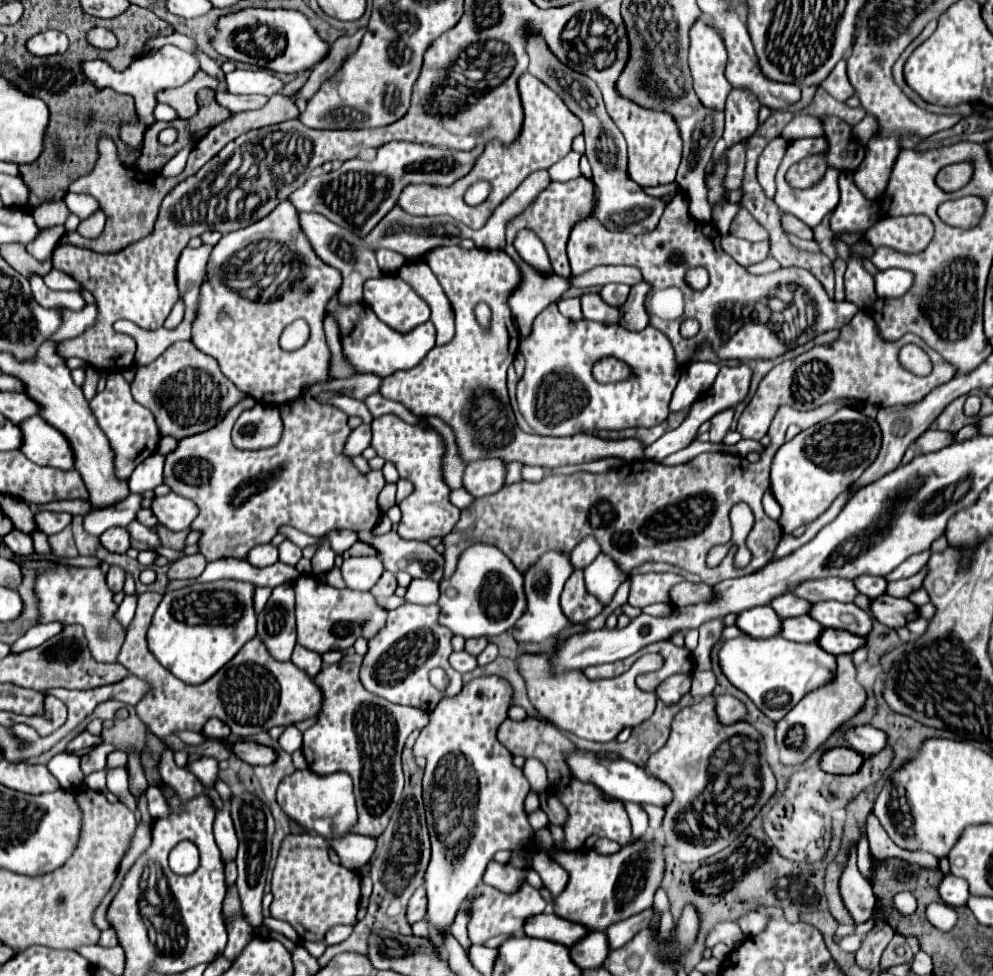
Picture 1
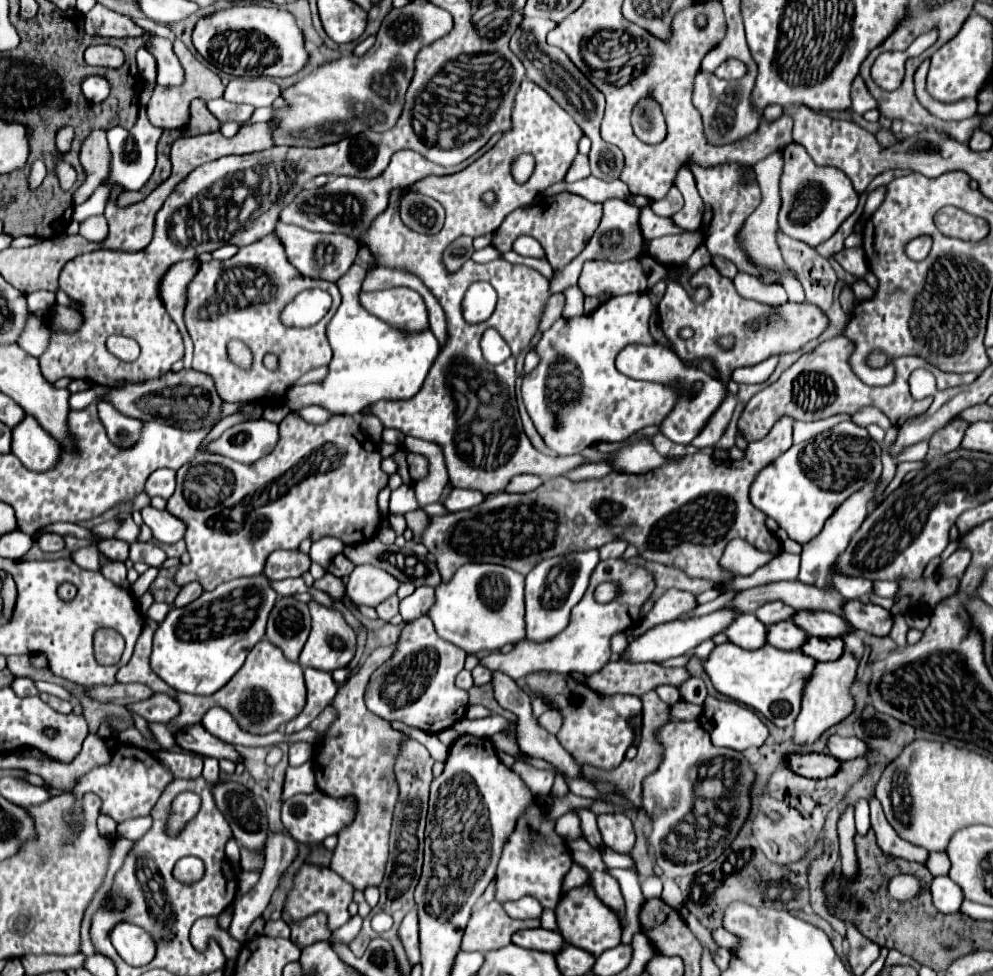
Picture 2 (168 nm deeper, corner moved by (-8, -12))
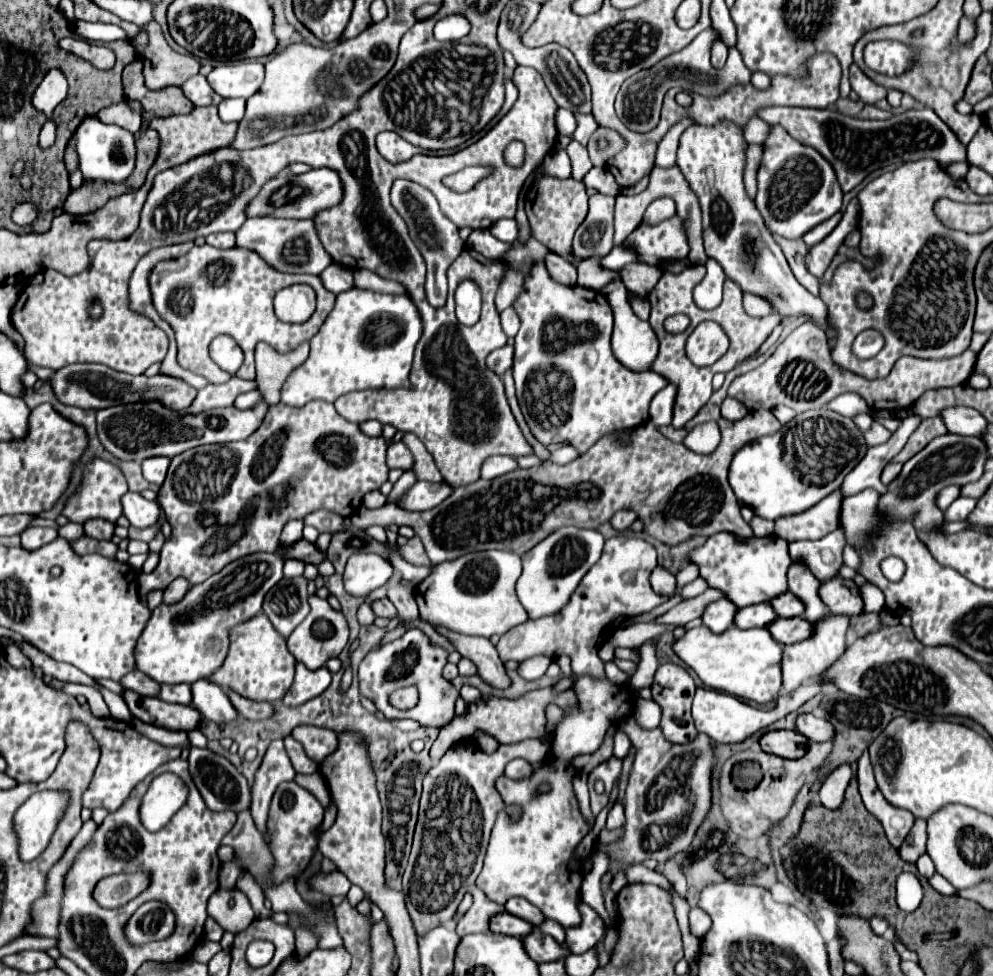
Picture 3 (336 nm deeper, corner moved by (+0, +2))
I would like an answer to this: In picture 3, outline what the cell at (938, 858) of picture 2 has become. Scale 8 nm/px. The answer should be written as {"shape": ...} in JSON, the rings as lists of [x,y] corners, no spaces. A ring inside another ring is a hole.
{"shape":[[[915,820],[915,826],[911,828],[905,842],[901,844],[899,852],[907,862],[915,862],[919,856],[927,852],[927,824],[923,820]]]}

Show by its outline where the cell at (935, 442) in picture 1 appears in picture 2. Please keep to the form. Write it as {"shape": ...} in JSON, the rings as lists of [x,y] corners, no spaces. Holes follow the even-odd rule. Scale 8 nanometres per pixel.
{"shape":[[[919,442],[919,444],[913,444],[909,448],[903,448],[897,456],[897,462],[919,462],[923,460],[927,454],[927,442]]]}

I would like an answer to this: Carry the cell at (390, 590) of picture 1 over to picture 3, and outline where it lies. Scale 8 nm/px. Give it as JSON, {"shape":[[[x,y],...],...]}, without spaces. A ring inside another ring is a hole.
{"shape":[[[387,598],[375,600],[375,602],[371,604],[371,608],[373,608],[373,612],[375,612],[377,616],[389,616],[389,618],[395,618],[395,606],[393,606],[391,600],[387,600]]]}

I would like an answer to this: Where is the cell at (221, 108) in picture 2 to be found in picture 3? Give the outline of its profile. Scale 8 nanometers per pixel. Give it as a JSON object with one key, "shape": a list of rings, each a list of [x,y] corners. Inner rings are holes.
{"shape":[[[193,76],[187,84],[181,86],[181,90],[195,106],[217,106],[223,102],[223,98],[207,84],[205,76]]]}

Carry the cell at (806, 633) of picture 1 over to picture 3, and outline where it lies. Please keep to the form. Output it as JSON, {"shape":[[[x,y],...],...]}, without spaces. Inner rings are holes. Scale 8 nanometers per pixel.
{"shape":[[[755,604],[751,608],[739,608],[739,616],[735,616],[735,626],[739,628],[767,628],[779,616],[775,614],[771,604]]]}

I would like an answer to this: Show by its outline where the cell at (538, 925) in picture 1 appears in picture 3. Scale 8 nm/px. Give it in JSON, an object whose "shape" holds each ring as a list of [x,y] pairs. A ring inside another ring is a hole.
{"shape":[[[503,912],[503,914],[491,918],[491,930],[497,932],[497,934],[523,938],[533,930],[533,924],[529,924],[527,920],[517,918],[517,916],[511,916],[509,912]]]}

